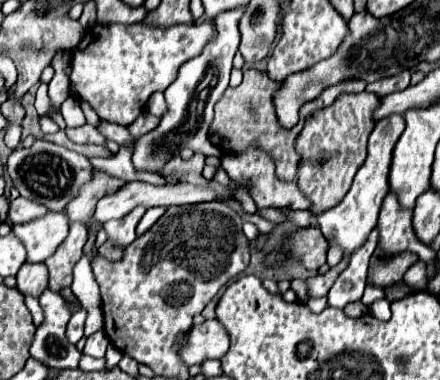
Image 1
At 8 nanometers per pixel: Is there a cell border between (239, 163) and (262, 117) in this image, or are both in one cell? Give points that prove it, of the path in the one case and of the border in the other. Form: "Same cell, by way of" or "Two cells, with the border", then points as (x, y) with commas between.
Two cells, with the border (225, 155), (238, 154), (246, 150), (250, 145), (256, 144), (273, 157), (276, 175), (279, 177), (279, 180), (285, 182), (296, 181)

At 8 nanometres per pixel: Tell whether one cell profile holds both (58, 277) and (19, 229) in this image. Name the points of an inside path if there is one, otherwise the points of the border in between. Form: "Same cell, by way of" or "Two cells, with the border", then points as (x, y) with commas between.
Two cells, with the border (45, 263), (55, 253), (55, 250), (57, 250), (57, 248), (61, 245), (61, 242), (65, 240), (66, 235), (68, 234), (70, 222)

